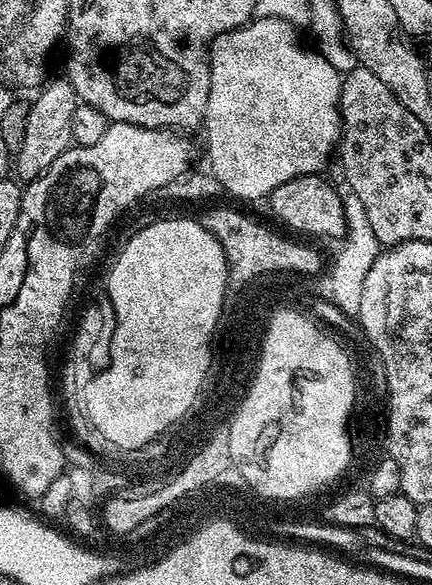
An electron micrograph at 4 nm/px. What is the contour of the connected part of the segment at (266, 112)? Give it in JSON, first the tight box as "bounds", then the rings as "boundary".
{"bounds":[202,17,342,201],"boundary":[[[256,17],[240,29],[232,29],[215,38],[209,46],[209,69],[211,71],[210,94],[207,95],[206,111],[202,122],[203,132],[206,131],[206,155],[209,159],[208,171],[213,175],[229,195],[240,199],[254,201],[267,198],[271,192],[298,178],[298,176],[319,174],[327,163],[330,153],[335,152],[340,140],[340,91],[342,75],[327,63],[324,56],[315,50],[303,49],[298,45],[297,28],[280,17]]]}

